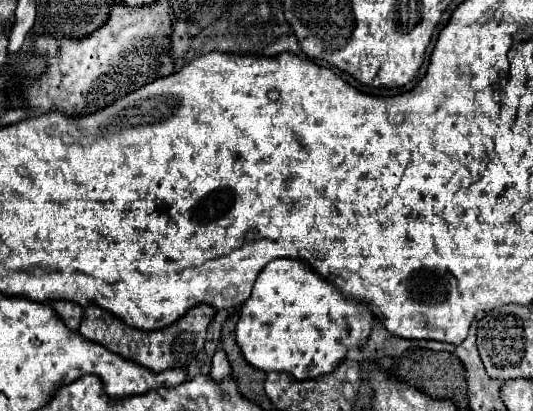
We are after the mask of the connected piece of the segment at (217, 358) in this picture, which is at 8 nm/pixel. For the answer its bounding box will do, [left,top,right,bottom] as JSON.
[211,349,231,379]

